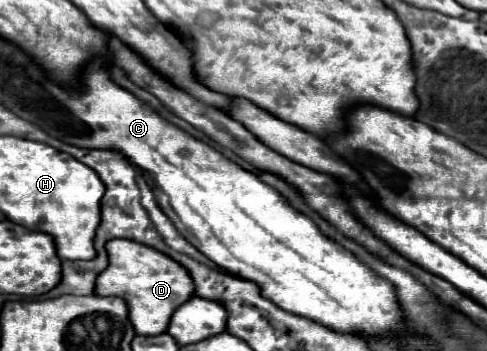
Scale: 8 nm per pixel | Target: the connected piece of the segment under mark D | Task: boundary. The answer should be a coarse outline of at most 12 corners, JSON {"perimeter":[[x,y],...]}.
{"perimeter":[[130,239],[106,243],[94,293],[122,297],[136,335],[164,333],[188,271]]}

